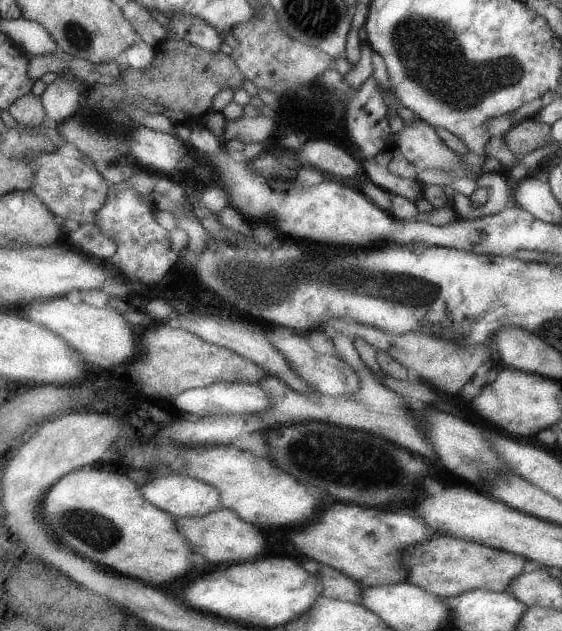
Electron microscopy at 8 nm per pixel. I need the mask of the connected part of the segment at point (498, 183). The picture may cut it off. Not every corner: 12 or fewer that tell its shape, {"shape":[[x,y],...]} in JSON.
{"shape":[[496,170],[475,180],[480,194],[453,193],[456,216],[478,219],[501,212],[508,181]]}

